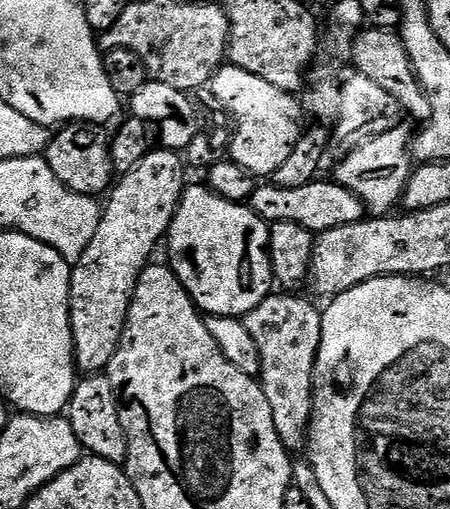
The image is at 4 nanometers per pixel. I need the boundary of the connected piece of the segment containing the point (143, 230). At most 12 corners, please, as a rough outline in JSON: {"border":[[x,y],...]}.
{"border":[[175,151],[111,188],[75,260],[76,366],[103,372],[184,195]]}

